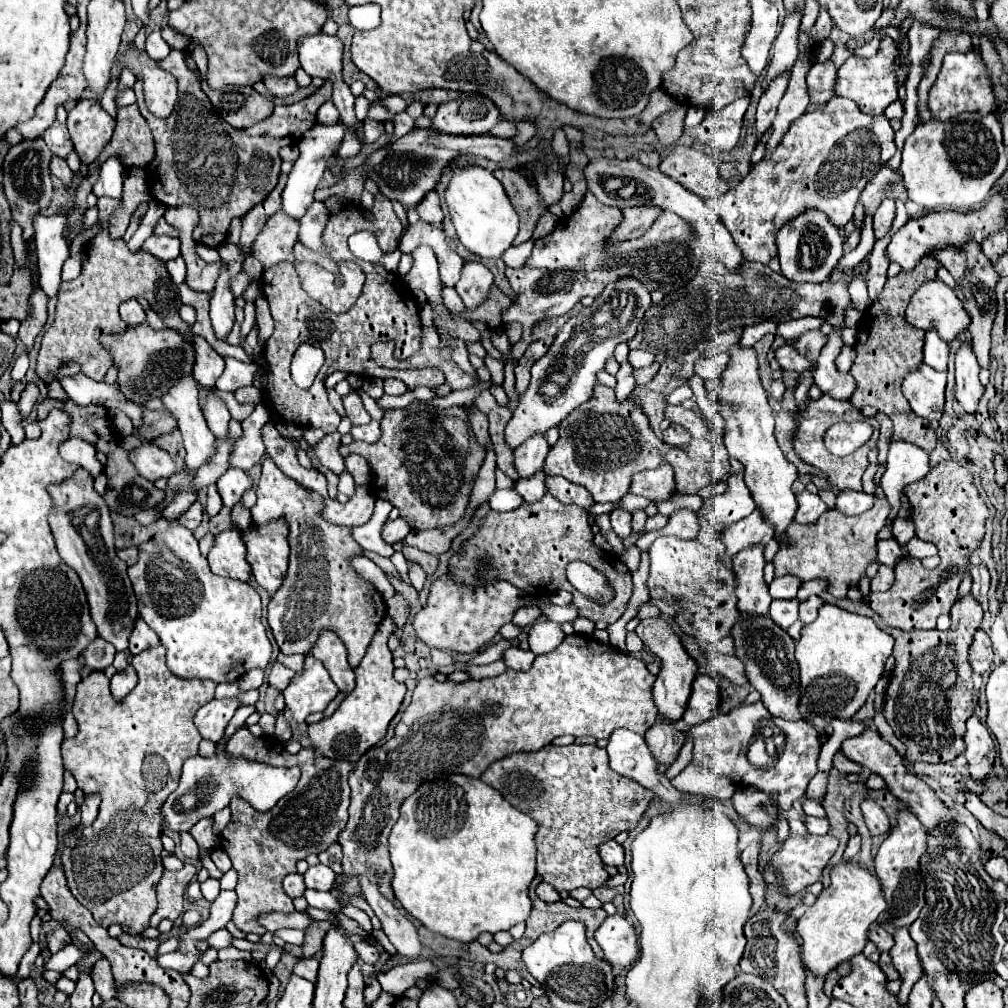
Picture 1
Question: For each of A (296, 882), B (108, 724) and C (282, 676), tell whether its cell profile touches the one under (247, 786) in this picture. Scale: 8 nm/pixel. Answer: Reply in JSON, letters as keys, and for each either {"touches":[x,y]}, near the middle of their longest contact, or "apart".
{"A":"apart","B":{"touches":[174,790]},"C":"apart"}

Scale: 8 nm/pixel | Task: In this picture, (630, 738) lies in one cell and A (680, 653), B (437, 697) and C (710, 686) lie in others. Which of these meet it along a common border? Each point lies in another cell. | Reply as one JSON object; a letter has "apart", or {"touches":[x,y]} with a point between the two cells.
{"A":"apart","B":{"touches":[625,728]},"C":"apart"}

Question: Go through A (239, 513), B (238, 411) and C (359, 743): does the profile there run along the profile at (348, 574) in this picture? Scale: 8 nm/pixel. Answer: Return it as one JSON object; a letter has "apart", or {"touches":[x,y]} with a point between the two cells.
{"A":{"touches":[251,518]},"B":"apart","C":{"touches":[370,642]}}

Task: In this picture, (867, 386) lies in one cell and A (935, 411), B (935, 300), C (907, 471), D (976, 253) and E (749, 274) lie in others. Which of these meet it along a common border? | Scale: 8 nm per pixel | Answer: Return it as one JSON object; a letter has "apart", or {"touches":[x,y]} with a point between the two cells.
{"A":{"touches":[907,399]},"B":{"touches":[909,301]},"C":{"touches":[912,444]},"D":{"touches":[934,258]},"E":{"touches":[855,384]}}

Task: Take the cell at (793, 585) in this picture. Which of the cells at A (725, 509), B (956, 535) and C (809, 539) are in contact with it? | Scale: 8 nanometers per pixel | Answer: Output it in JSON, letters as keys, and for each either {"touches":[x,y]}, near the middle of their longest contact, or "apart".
{"A":"apart","B":"apart","C":{"touches":[791,574]}}

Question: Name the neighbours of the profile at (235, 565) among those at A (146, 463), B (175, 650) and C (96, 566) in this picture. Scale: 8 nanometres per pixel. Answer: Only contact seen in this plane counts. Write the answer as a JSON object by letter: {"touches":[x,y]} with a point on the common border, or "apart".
{"A":"apart","B":{"touches":[223,576]},"C":"apart"}

